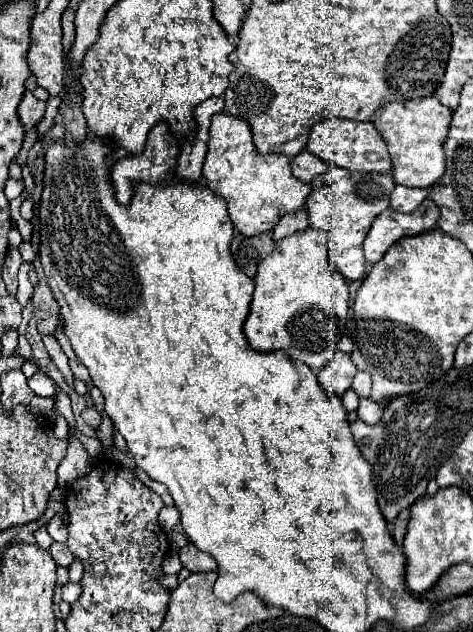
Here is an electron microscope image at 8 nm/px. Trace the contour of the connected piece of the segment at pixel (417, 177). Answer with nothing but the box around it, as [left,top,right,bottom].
[371,97,451,187]

